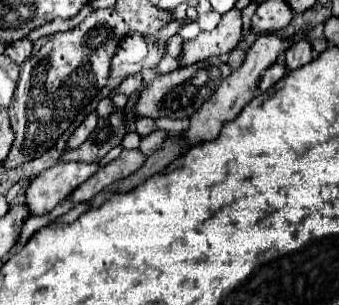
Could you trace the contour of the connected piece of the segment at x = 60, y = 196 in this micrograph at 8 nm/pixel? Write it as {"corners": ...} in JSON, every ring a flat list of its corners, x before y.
{"corners":[[58,162,40,172,26,190,30,212,42,216,60,204,74,188,86,182,98,170,98,162]]}

